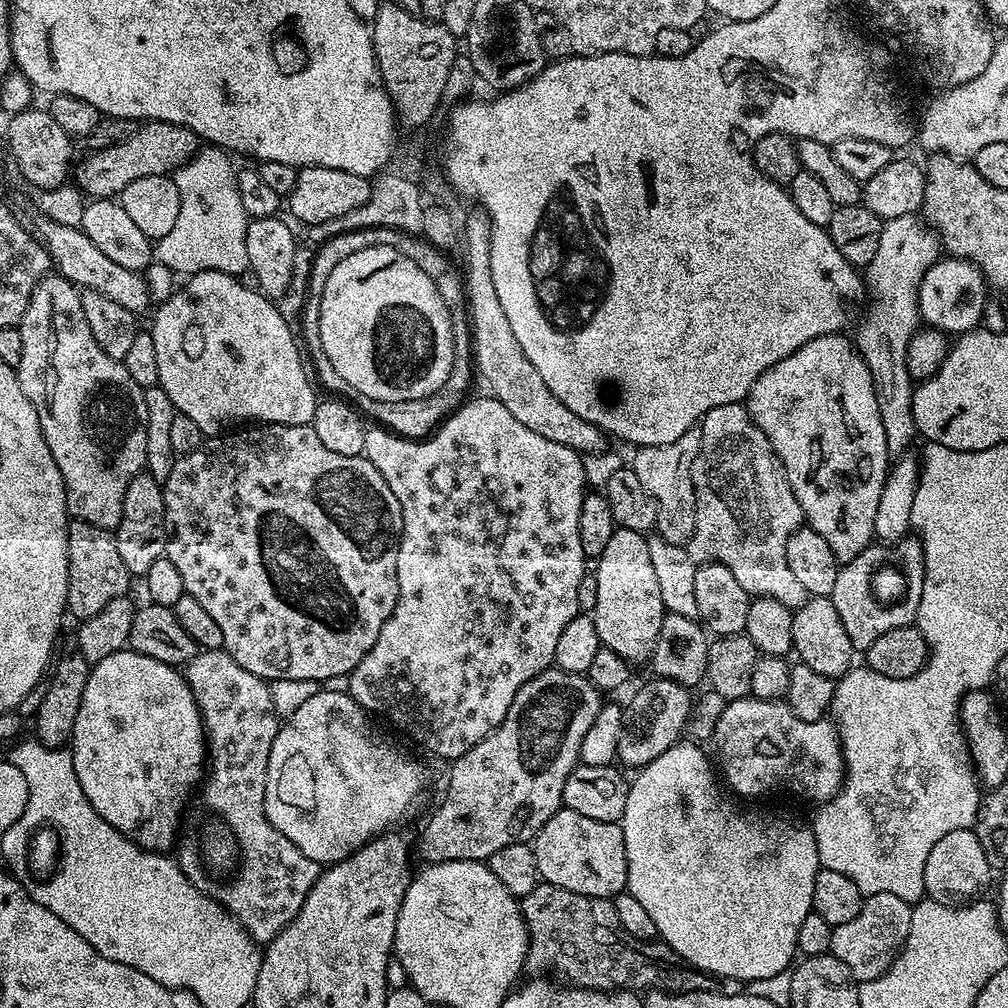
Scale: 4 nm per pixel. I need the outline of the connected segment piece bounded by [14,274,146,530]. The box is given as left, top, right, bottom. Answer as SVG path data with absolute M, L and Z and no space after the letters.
M59 274L41 278L18 325L22 334L22 358L14 367L22 394L30 398L40 419L46 446L50 446L50 454L54 454L54 462L62 474L69 517L115 530L122 518L126 486L145 471L146 402L144 389L130 378L130 370L126 370L123 360L110 358L94 342L94 334L90 334L90 326L86 326L86 316L82 314L80 293L81 289Z

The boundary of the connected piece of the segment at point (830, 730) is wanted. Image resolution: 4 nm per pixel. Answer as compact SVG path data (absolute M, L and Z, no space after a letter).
M784 700L727 701L710 744L716 747L714 760L722 773L723 783L737 797L793 792L808 800L827 802L839 792L846 775L844 750L835 723L828 718L802 722Z

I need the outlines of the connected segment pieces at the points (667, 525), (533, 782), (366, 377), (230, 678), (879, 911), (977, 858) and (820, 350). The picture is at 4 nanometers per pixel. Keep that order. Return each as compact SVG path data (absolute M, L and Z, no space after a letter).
M694 427L669 444L640 448L637 456L630 460L630 467L634 474L638 474L638 482L642 482L642 486L646 486L648 493L656 500L658 518L655 531L666 542L687 545L696 529L696 491L692 485L692 467L699 449L700 429Z
M553 666L539 672L514 694L506 718L482 742L466 754L451 761L448 793L440 809L428 820L420 838L420 856L425 865L441 864L447 860L478 860L487 862L502 846L535 841L546 822L560 811L564 803L566 778L580 764L582 738L602 707L602 693L590 683L587 675L567 672Z
M370 246L370 250L358 250L358 254L350 254L350 258L338 262L338 266L330 270L330 278L326 278L326 290L322 290L318 334L322 334L322 350L326 350L326 358L330 358L330 366L334 366L334 370L342 374L342 378L346 378L350 386L354 386L354 390L366 394L366 398L378 398L387 404L407 404L410 400L426 398L434 394L434 390L438 390L438 386L446 382L456 353L450 314L446 310L446 302L442 302L442 294L438 294L438 286L434 286L432 279L422 270L418 270L418 266L414 266L414 262L406 258L406 254L398 254L398 250L390 246Z
M223 650L197 651L196 657L186 665L186 679L200 707L200 717L204 719L206 748L210 753L210 767L202 784L204 812L208 817L200 828L197 844L188 840L179 845L178 863L198 891L228 909L257 945L267 946L298 914L306 894L322 871L317 861L306 858L286 834L270 826L268 821L270 746L274 746L282 720L274 710L268 684L250 674L250 670L242 670L242 666Z
M879 892L865 896L858 914L854 914L850 922L842 922L833 927L830 938L831 955L846 962L846 966L850 966L850 974L858 982L878 978L888 971L888 967L896 961L896 955L904 947L910 934L912 909L913 905L894 894Z
M959 828L934 844L923 870L925 895L938 904L961 907L973 903L990 882L992 865L973 829Z
M837 334L834 336L819 336L806 346L794 350L782 362L770 366L760 377L752 383L752 389L748 391L746 397L746 407L750 418L770 438L770 446L778 454L782 466L786 470L786 478L790 478L790 490L794 490L794 498L798 498L798 506L802 506L807 527L818 530L826 542L830 542L830 550L834 550L837 560L847 562L858 558L862 550L866 550L873 543L876 535L876 515L878 514L878 498L882 498L882 486L888 477L890 467L890 457L886 446L886 430L882 430L882 414L878 414L878 398L874 394L874 382L866 362L860 357L859 350L851 339L847 340L847 335Z

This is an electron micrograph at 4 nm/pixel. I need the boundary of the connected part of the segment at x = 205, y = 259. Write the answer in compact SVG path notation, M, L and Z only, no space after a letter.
M178 188L178 194L182 198L178 222L171 236L162 241L163 247L172 248L173 270L183 274L218 270L243 277L249 271L246 230L250 217L242 210L238 188Z

